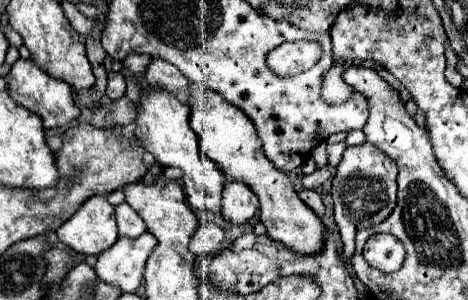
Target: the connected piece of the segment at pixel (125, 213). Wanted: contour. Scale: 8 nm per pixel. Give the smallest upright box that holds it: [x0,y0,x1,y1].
[116,202,146,240]

